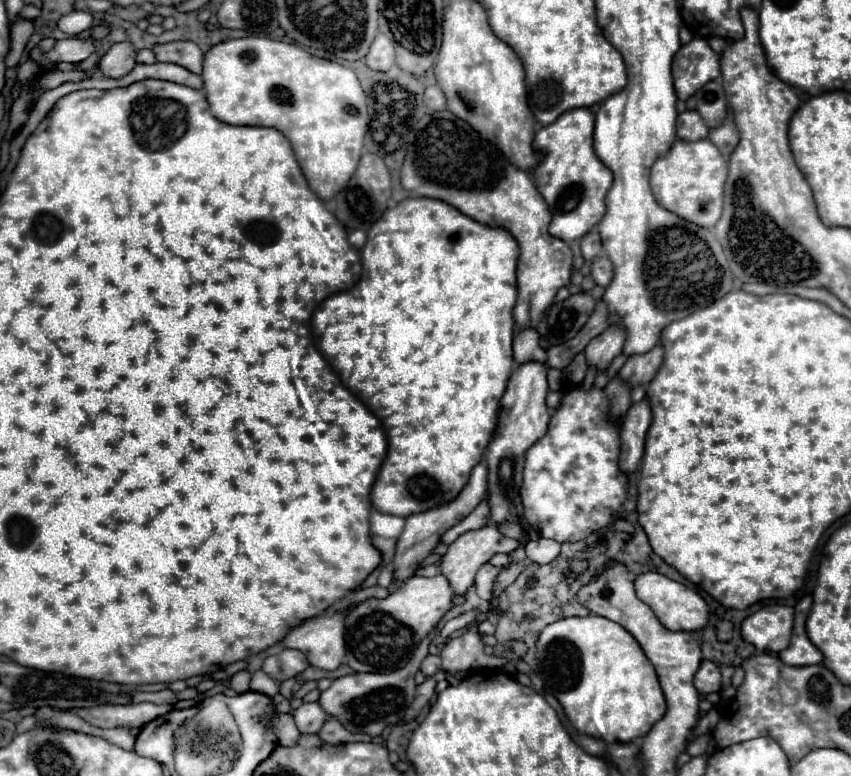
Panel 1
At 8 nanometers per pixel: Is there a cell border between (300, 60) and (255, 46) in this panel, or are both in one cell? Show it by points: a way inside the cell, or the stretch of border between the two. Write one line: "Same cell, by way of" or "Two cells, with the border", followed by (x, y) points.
Same cell, by way of (303, 58)

